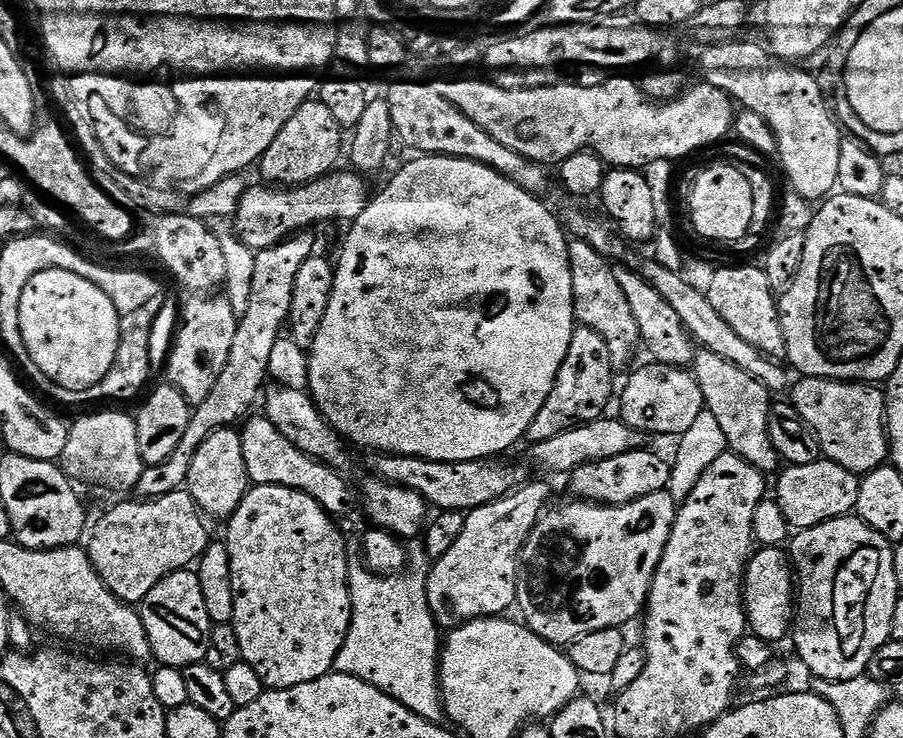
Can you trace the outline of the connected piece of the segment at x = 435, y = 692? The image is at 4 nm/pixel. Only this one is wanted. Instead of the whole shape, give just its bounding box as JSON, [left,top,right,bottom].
[335,603,446,721]

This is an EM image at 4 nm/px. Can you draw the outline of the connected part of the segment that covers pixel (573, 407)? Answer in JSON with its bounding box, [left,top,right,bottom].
[526,326,614,442]

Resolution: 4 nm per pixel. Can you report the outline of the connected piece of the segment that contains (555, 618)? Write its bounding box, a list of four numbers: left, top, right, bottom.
[516,491,678,646]

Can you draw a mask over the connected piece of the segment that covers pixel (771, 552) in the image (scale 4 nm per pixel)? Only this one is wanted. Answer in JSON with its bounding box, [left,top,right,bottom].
[744,547,794,642]

